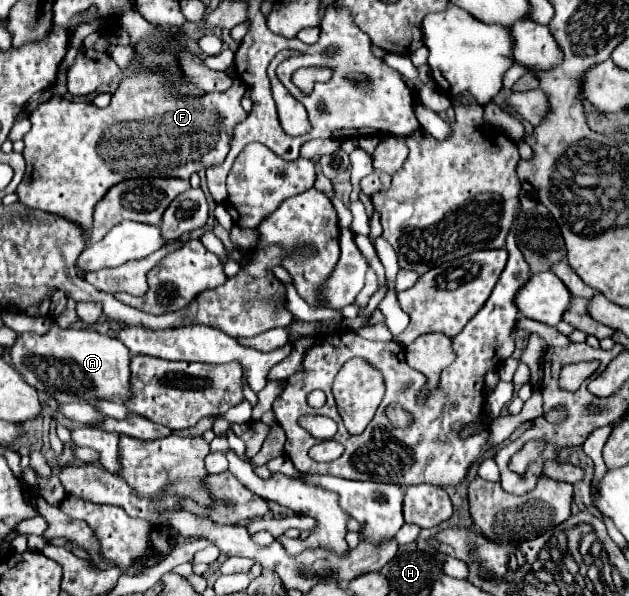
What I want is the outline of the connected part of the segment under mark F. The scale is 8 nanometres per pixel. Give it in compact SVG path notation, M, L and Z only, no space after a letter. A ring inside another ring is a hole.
M130 46L108 48L114 62L124 72L114 98L108 108L96 108L86 102L72 102L64 96L52 94L50 100L40 104L28 114L32 128L24 136L24 158L26 174L20 182L16 194L20 202L32 210L50 212L72 220L78 228L88 232L92 228L92 214L96 204L106 196L112 184L130 178L184 178L188 180L194 172L206 170L208 166L218 166L224 162L234 126L248 114L242 110L240 100L244 90L226 92L206 92L202 96L180 96L174 94L164 70L148 70L138 64L138 56Z

